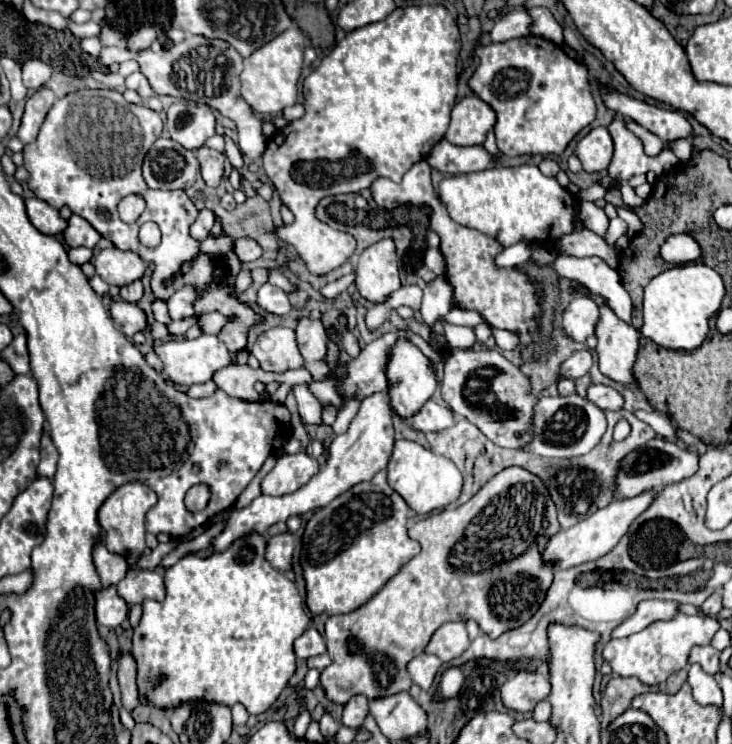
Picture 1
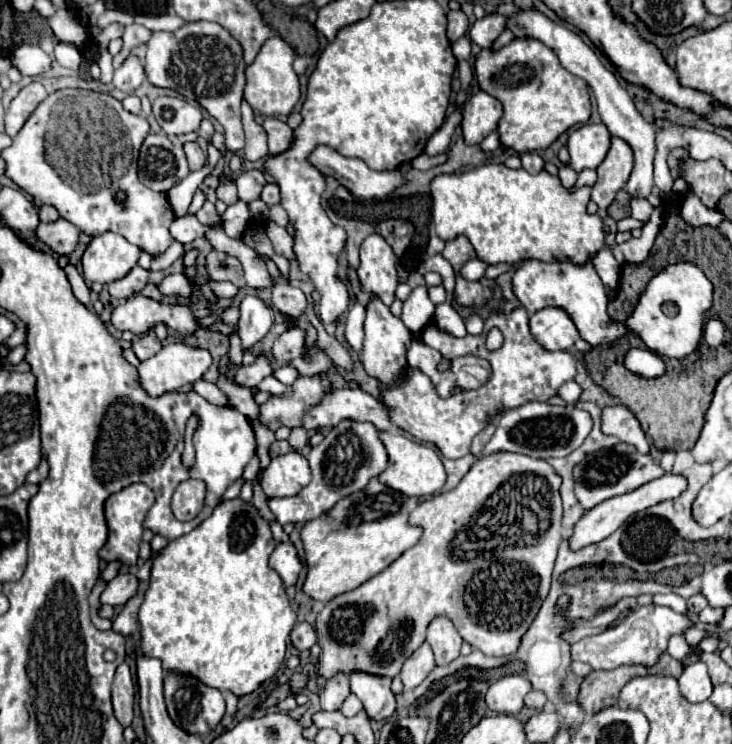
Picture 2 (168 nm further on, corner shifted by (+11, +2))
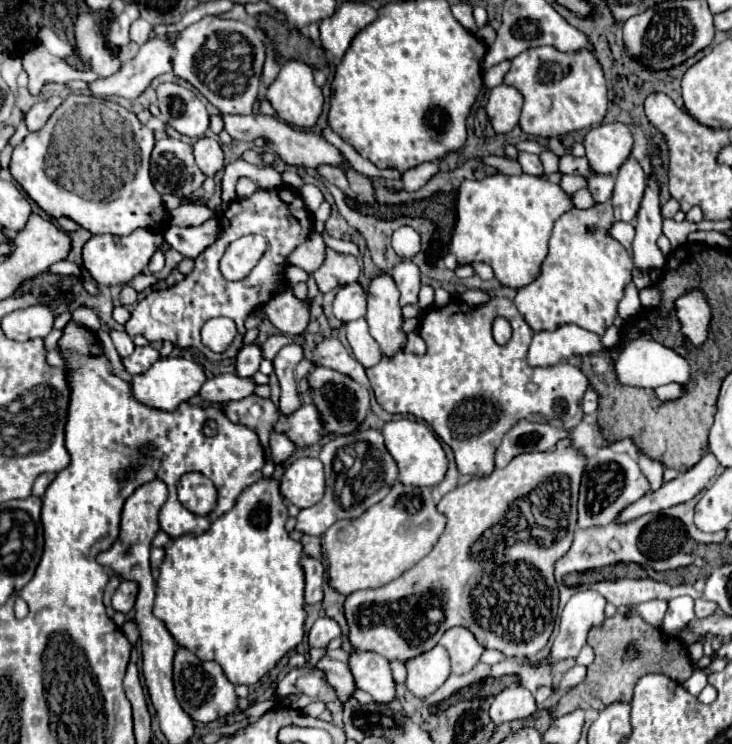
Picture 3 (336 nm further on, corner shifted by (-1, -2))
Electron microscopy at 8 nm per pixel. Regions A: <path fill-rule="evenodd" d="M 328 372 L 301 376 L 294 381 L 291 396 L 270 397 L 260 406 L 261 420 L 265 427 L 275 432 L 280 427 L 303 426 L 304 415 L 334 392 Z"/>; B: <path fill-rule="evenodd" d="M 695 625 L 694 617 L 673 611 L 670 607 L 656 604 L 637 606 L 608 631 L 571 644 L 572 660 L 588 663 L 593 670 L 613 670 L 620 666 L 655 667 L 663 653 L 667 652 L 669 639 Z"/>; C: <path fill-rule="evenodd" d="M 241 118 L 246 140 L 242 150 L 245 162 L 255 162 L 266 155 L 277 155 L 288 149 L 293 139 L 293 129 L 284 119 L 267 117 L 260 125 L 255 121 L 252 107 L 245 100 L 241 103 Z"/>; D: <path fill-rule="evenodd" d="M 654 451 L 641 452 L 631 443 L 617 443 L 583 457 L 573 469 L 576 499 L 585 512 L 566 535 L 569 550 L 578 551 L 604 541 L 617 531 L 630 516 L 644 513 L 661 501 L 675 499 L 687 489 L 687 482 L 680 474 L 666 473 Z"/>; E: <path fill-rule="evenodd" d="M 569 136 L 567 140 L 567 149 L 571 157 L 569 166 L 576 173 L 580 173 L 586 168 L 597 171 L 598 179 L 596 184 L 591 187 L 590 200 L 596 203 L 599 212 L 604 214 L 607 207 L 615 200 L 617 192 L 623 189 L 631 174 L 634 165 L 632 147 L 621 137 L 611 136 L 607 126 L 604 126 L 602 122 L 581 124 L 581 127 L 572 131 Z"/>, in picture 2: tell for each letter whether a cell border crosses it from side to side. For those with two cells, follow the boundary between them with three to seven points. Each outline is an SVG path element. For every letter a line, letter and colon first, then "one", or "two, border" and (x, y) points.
A: one
B: one
C: two, border (263, 124), (262, 126), (267, 135), (267, 151), (269, 154)
D: two, border (667, 473), (653, 478), (628, 492), (606, 498), (585, 510)
E: two, border (611, 136), (609, 147), (595, 169)

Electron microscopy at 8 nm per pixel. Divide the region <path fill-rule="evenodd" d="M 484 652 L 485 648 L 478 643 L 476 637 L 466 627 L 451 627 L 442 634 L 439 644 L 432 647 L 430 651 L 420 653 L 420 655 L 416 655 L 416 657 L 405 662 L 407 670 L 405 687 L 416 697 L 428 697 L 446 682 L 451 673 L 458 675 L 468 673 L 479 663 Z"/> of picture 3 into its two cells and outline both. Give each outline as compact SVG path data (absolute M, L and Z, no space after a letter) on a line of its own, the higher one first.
M451 627L440 638L439 645L448 651L451 662L451 673L468 673L479 663L485 648L478 643L473 633L466 627Z
M439 644L430 651L408 659L405 666L407 670L405 687L420 698L432 695L451 674L449 653Z

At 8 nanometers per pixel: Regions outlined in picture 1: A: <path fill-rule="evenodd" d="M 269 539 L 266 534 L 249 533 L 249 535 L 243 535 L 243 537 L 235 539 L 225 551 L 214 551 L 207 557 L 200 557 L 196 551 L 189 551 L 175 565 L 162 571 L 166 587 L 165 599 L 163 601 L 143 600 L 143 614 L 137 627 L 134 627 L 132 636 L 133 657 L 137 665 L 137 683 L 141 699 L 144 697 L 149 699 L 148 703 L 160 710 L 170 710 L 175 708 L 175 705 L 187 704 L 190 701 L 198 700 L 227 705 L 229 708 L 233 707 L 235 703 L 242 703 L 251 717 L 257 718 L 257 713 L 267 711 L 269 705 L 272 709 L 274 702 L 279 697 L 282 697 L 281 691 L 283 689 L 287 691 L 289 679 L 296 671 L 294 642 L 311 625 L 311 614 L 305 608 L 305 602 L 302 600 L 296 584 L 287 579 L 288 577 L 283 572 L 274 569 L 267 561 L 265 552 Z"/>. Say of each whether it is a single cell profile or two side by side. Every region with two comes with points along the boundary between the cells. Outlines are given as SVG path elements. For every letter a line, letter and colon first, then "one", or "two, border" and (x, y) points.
A: one

